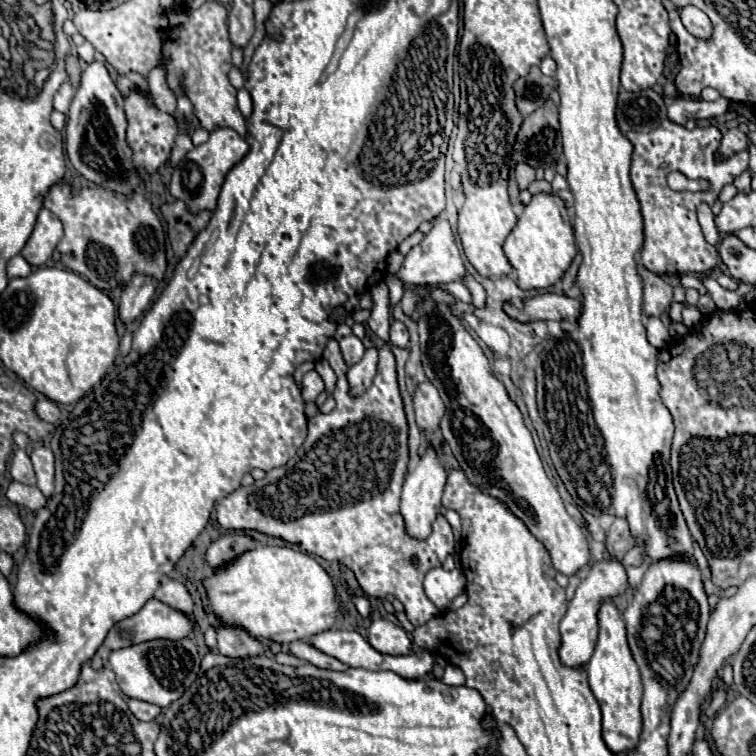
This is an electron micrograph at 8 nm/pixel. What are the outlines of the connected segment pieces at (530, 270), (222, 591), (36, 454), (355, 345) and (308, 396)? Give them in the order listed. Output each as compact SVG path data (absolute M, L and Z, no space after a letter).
M544 193L534 195L524 207L524 213L518 217L518 225L506 237L504 253L518 273L520 289L546 289L556 285L578 253L572 235L572 219L562 199Z
M254 547L252 551L246 551L244 555L240 555L240 559L236 559L236 563L226 563L224 567L216 567L204 581L204 589L206 589L206 597L208 597L208 613L214 615L224 627L244 627L244 631L248 631L252 637L256 639L272 639L276 643L292 643L292 641L308 641L308 637L318 635L322 631L332 629L338 623L338 613L340 613L340 603L338 603L338 595L336 589L332 585L332 579L326 575L326 571L304 551L294 551L290 547Z
M38 445L30 453L34 473L38 479L38 489L44 493L44 497L52 495L54 491L54 455L46 445Z
M348 335L348 337L342 337L340 339L340 349L342 349L342 355L344 355L344 361L346 365L354 365L362 359L364 355L364 345L362 341L356 337L356 335Z
M308 371L302 379L302 397L306 401L314 401L324 391L324 381L316 371Z

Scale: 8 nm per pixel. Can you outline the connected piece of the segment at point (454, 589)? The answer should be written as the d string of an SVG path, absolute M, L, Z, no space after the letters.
M432 569L428 571L426 579L424 579L424 591L428 595L428 599L438 607L438 609L446 609L448 603L458 597L464 591L466 579L464 573L460 569Z

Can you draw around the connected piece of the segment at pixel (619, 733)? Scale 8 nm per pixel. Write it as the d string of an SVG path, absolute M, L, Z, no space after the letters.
M612 601L602 603L600 613L598 613L598 625L600 625L600 637L596 641L594 655L590 657L590 661L586 665L586 671L588 671L590 689L602 709L602 739L604 739L606 747L618 755L618 753L632 751L640 739L642 679L640 679L636 661L632 659L628 641L626 641L624 619Z

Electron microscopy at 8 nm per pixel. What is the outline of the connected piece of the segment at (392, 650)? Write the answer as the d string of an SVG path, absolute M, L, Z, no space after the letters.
M374 619L372 621L372 625L368 629L368 643L376 651L386 653L386 655L408 655L408 653L412 653L412 641L408 641L408 633L388 619Z

